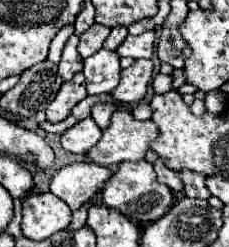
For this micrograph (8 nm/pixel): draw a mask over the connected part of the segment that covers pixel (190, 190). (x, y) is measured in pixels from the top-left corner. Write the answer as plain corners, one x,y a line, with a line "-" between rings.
183,169
183,171
179,173
179,177
181,177
183,185
185,185
183,193
185,193
187,197
209,199
209,191
207,191
207,187
205,187
205,177
201,177
199,173
193,173
193,171
189,171
189,169

